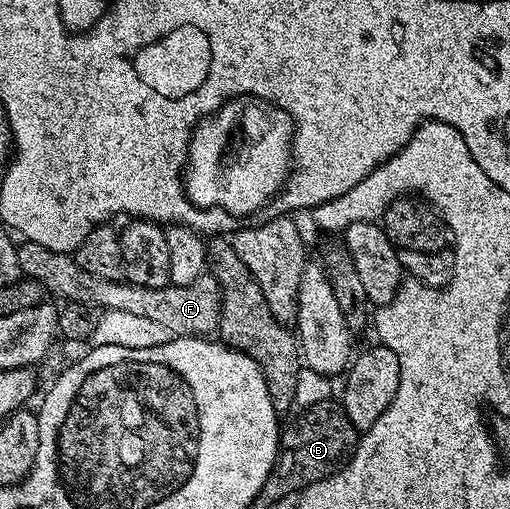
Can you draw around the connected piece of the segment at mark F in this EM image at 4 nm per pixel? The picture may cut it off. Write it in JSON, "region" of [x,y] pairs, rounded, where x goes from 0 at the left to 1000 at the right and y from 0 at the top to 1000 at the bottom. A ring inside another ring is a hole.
{"region":[[[53,475],[41,477],[35,485],[35,523],[43,523],[47,542],[53,548],[69,550],[73,558],[86,564],[88,576],[120,582],[120,591],[137,597],[173,597],[190,609],[255,609],[255,617],[280,617],[286,625],[312,633],[325,640],[331,662],[349,660],[398,660],[414,662],[431,640],[431,564],[424,548],[412,538],[388,544],[380,554],[365,562],[329,558],[322,566],[288,566],[269,558],[253,558],[241,548],[202,550],[196,542],[176,530],[161,530],[161,523],[149,519],[147,501],[131,495],[108,495],[90,491],[90,483],[75,483]]]}

